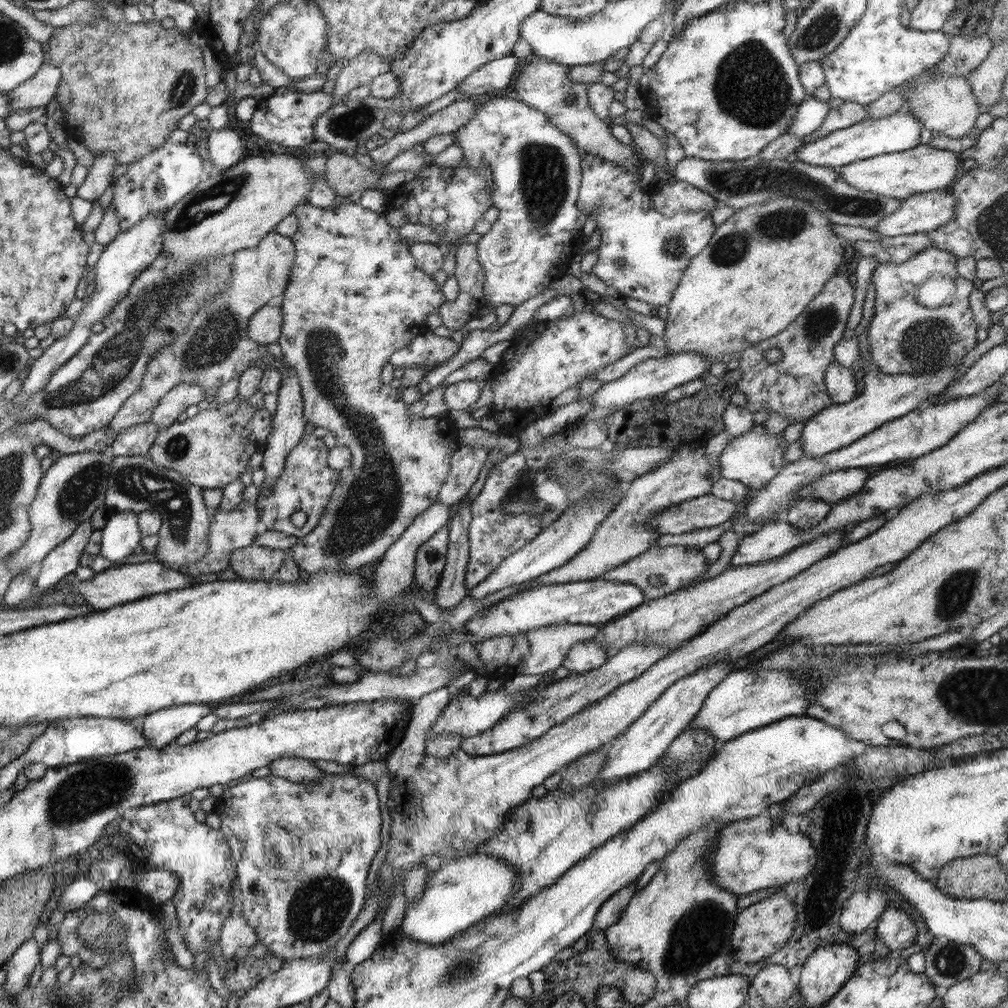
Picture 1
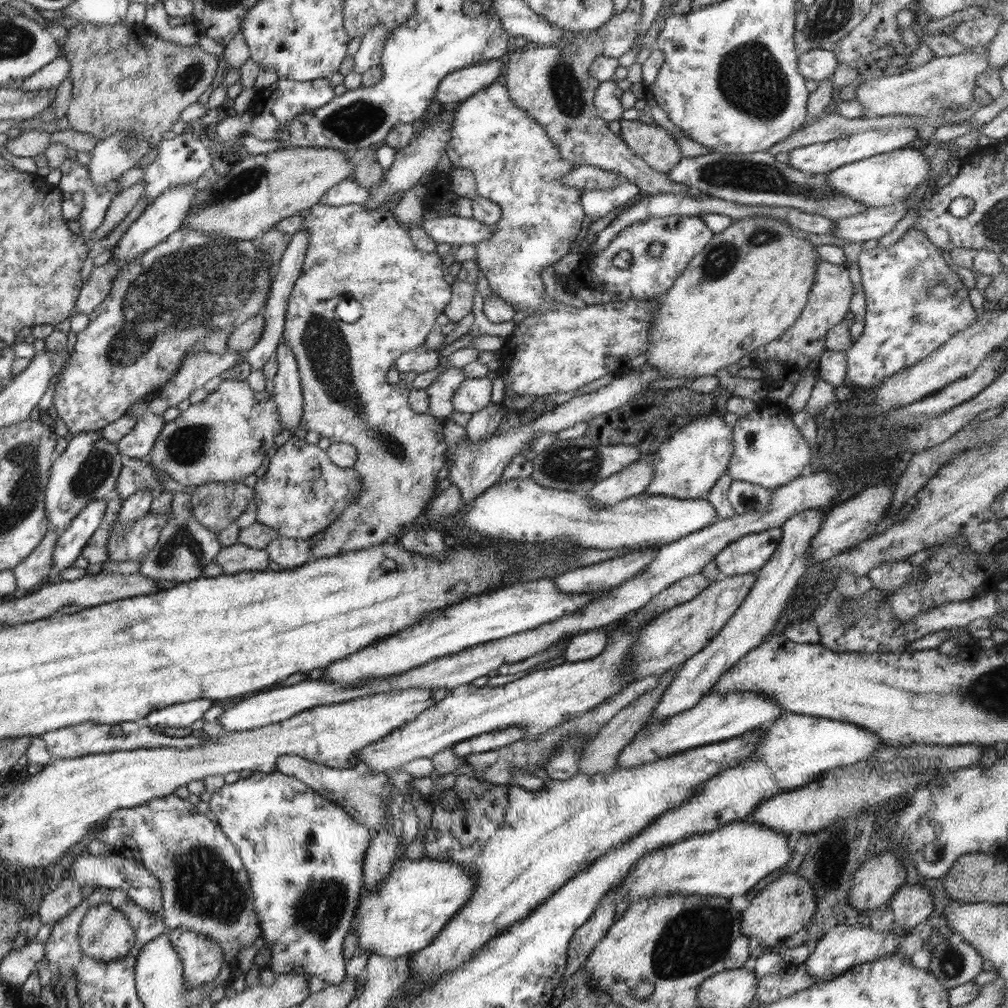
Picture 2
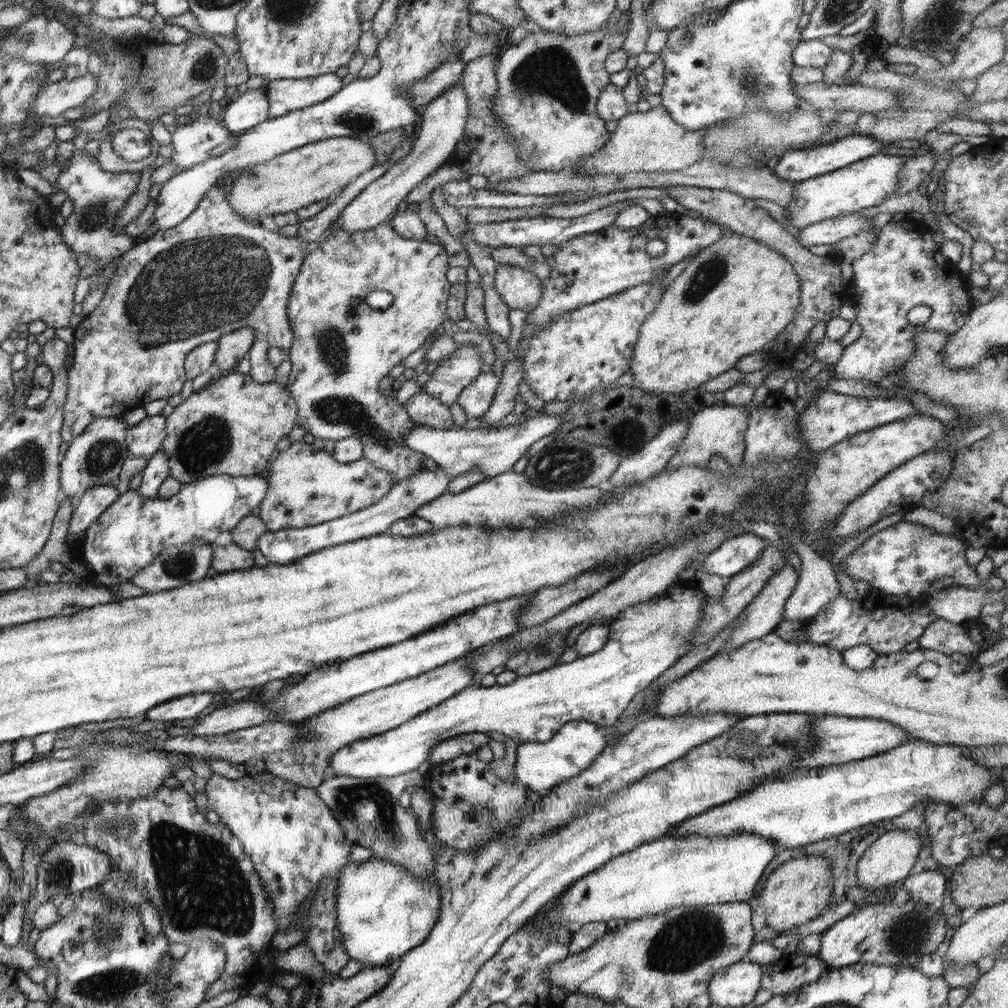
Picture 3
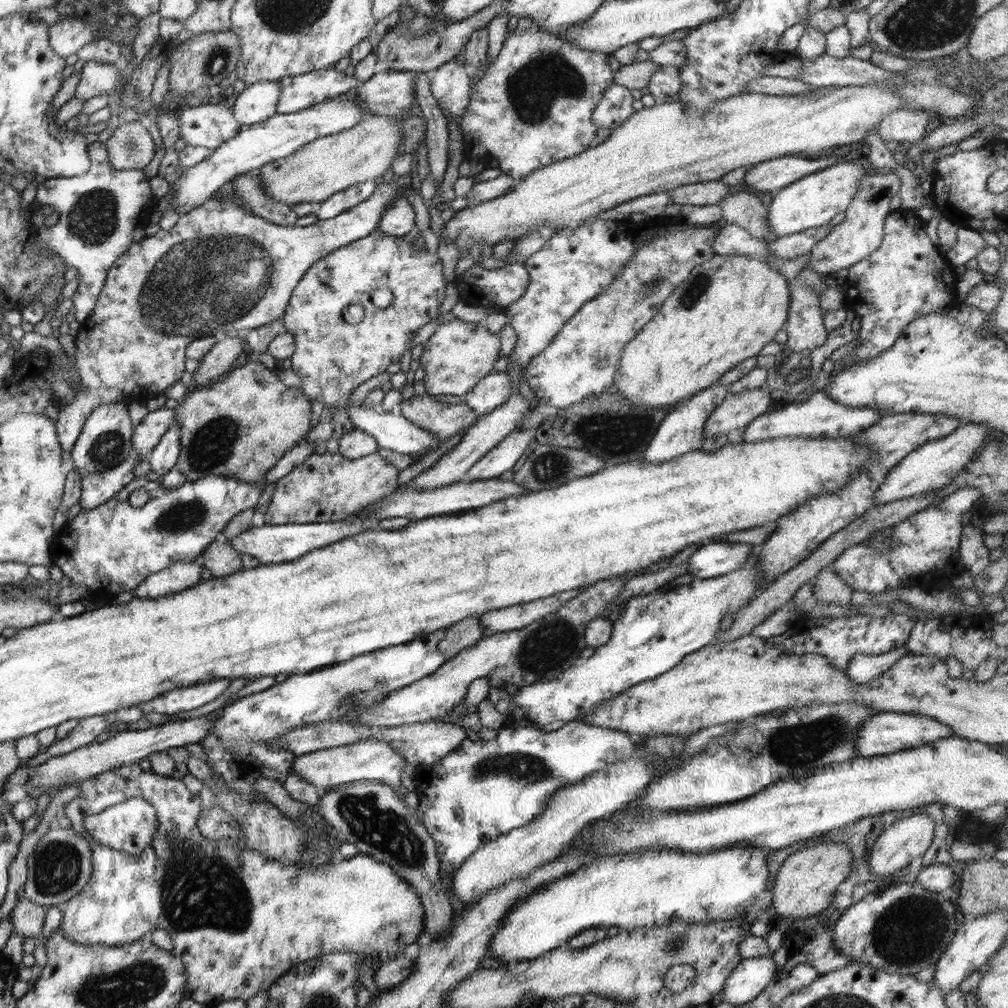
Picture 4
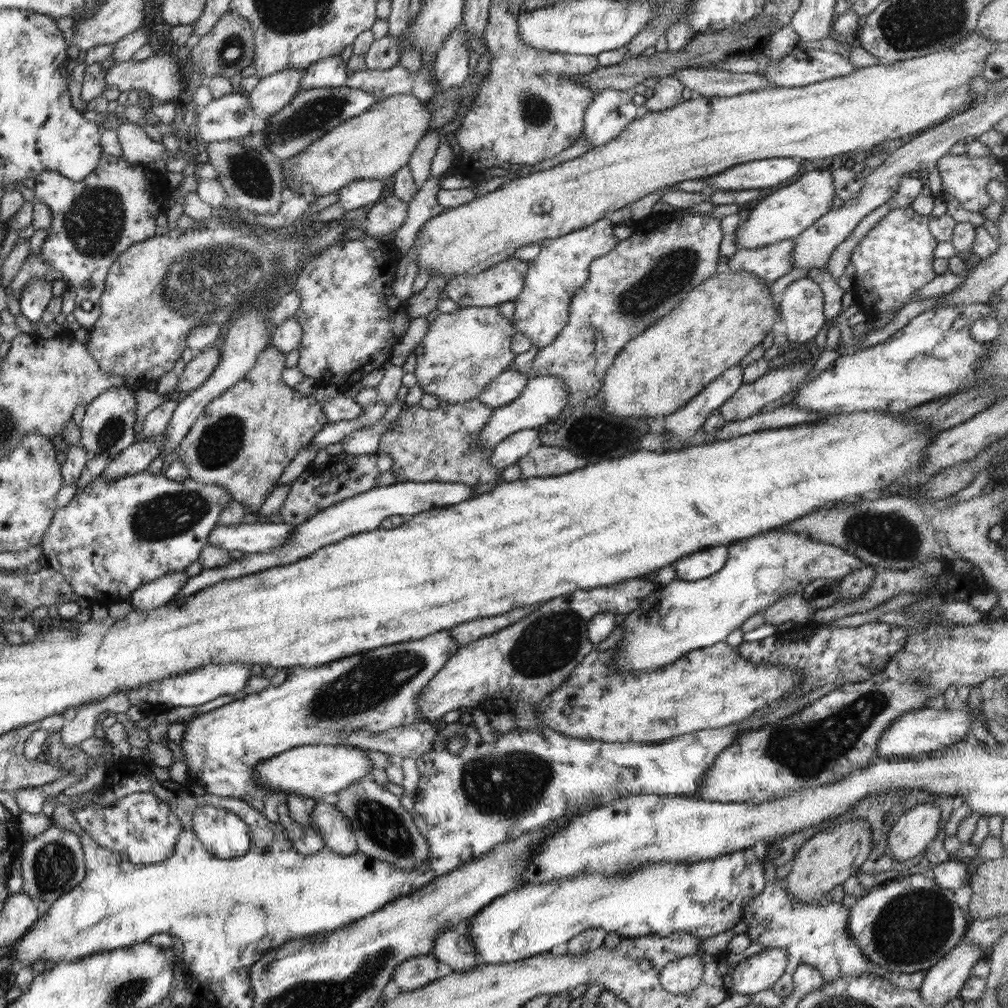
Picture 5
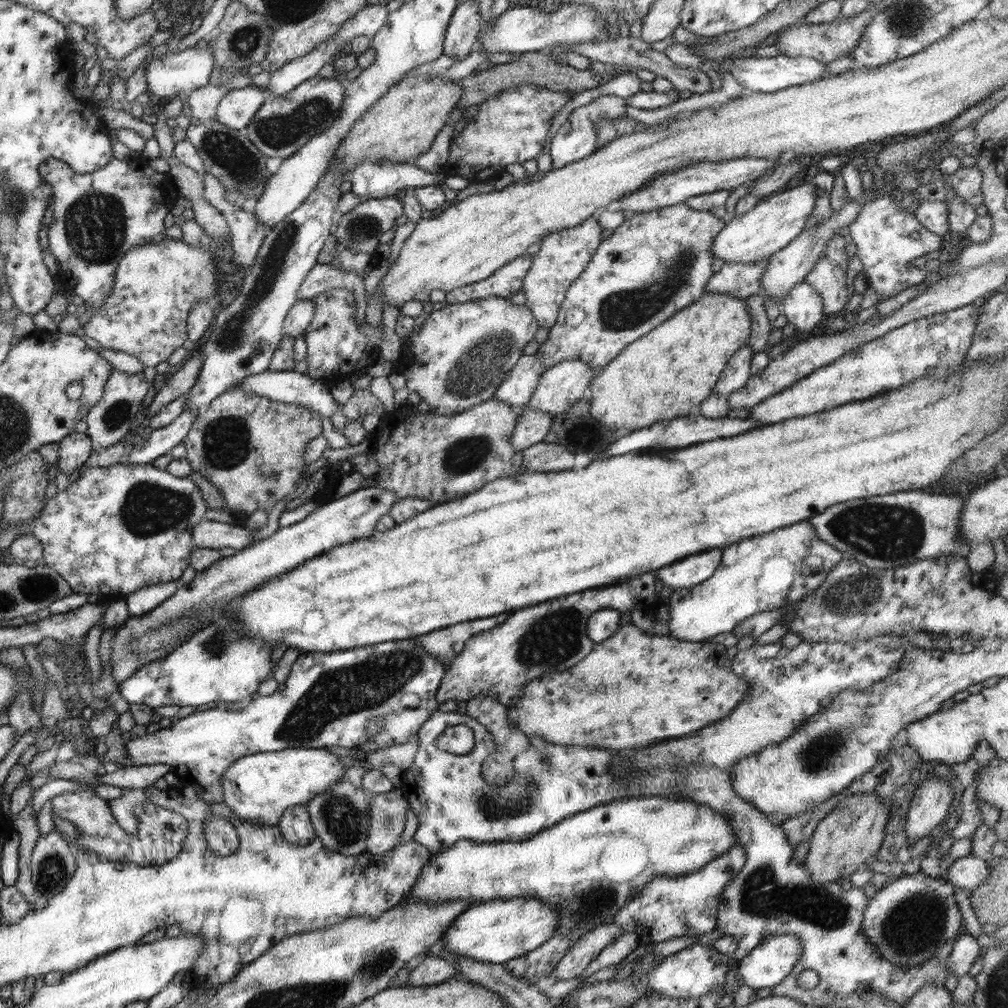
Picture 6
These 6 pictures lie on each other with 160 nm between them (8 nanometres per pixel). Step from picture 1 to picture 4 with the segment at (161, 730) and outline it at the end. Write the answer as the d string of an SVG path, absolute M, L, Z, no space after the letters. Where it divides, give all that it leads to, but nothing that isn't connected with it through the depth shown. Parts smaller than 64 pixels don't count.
M230 679L212 680L212 682L204 682L204 684L178 688L178 690L166 692L166 694L148 702L141 702L137 707L144 713L176 715L180 712L186 712L186 710L200 708L218 696L222 696L222 693L226 692L226 688L230 686L230 682Z

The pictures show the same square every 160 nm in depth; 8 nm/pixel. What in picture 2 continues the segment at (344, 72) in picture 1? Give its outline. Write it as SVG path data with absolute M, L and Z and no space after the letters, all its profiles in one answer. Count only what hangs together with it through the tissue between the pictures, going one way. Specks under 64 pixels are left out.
M379 24L367 30L362 36L360 48L354 55L354 71L360 74L381 64L381 56L385 49L388 29Z

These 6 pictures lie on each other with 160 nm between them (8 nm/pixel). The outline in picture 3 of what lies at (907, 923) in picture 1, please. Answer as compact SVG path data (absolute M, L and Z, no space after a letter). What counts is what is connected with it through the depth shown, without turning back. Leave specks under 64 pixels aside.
M928 870L920 874L911 874L903 880L903 886L908 889L908 894L913 901L921 902L925 905L930 905L936 900L942 900L942 896L946 894L947 873L939 870Z

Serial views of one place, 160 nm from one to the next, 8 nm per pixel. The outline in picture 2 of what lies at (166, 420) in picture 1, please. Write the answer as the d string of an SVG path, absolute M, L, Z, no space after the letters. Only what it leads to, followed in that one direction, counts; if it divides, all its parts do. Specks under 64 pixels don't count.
M208 351L192 353L181 364L174 379L158 391L149 402L148 412L163 415L168 408L177 407L193 391L202 389L214 376L224 375L235 364L244 360L240 352L214 354Z

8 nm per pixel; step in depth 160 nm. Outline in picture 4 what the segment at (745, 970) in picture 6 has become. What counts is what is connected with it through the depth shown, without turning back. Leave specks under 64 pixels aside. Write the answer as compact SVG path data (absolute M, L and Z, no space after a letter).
M773 955L743 959L726 979L720 996L730 1004L745 1005L753 1001L777 975L779 968Z

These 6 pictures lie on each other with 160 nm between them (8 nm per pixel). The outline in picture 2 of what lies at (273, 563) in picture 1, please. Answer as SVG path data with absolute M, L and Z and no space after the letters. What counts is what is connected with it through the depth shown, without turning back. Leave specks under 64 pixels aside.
M236 543L223 546L218 551L215 563L222 568L224 575L238 574L244 571L268 571L270 558L266 549L256 550L244 544Z

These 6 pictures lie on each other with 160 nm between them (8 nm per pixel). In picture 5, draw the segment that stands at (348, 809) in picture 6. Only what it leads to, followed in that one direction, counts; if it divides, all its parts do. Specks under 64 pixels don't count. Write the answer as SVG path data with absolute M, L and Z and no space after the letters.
M316 803L311 812L311 824L325 840L325 846L342 856L357 851L357 840L350 821L335 804Z

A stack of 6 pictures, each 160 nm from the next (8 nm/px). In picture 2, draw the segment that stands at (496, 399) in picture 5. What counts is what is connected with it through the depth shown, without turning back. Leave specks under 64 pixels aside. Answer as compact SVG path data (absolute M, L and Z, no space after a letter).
M466 378L452 397L454 410L473 414L486 408L491 402L492 381L490 378Z

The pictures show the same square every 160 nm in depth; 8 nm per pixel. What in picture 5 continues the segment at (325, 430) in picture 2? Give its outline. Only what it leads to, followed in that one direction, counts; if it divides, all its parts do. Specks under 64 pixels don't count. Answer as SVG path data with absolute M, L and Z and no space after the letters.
M368 237L332 244L300 268L289 288L301 296L301 307L293 316L303 330L297 347L300 352L297 367L305 378L314 379L316 387L335 385L342 390L347 389L372 370L382 370L391 360L393 346L400 342L412 320L407 311L407 301L400 301L392 289L392 283L402 273L402 266L403 255L392 243L380 243Z

